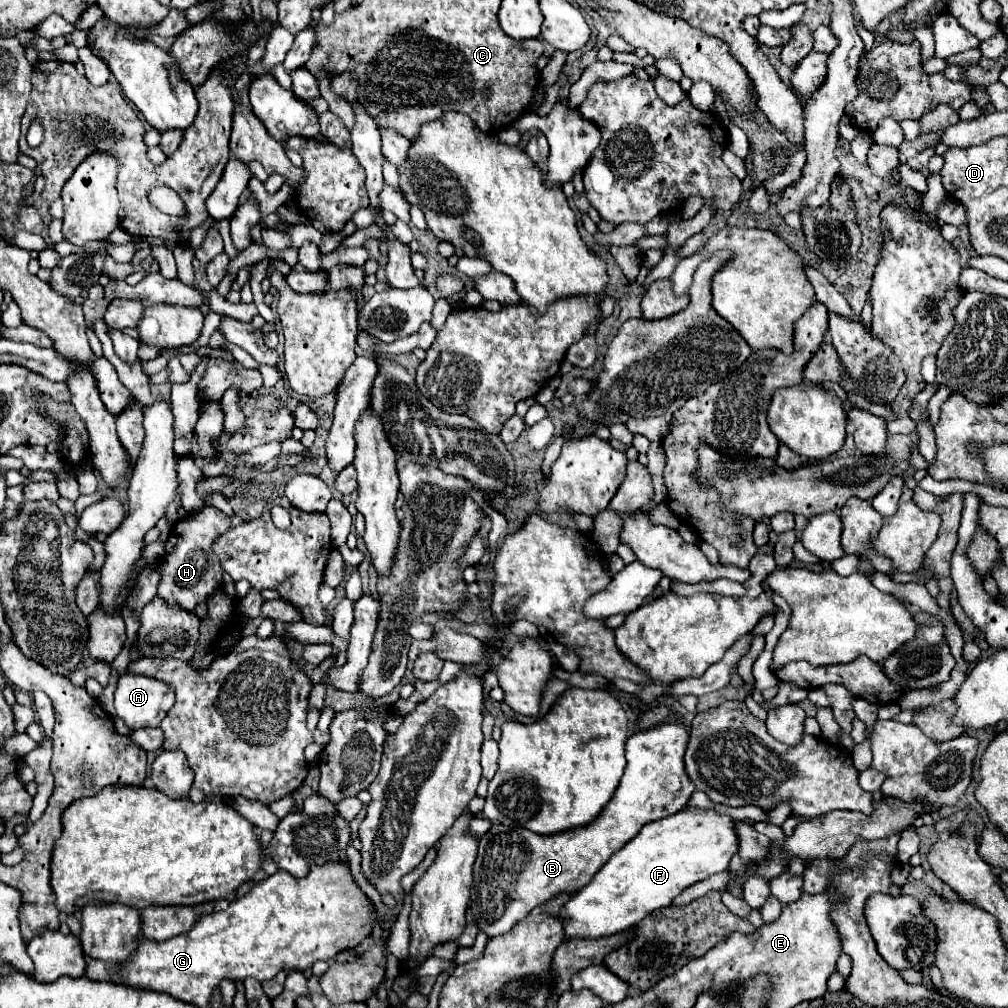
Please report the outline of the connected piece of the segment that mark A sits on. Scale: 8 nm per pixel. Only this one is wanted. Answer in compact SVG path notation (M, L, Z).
M124 673L118 681L114 697L116 715L132 729L158 727L172 705L172 687L164 685L162 681L132 673Z

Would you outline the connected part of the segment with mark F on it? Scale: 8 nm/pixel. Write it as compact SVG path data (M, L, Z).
M686 805L680 813L672 817L664 817L658 821L652 821L642 827L642 831L628 841L618 853L614 853L608 863L594 875L594 879L580 889L580 893L574 893L572 899L562 909L562 921L564 931L568 937L608 937L614 933L620 933L628 927L638 925L648 913L668 907L682 889L706 879L712 873L726 871L730 865L730 859L738 853L738 833L736 825L740 821L722 815L714 809L700 809Z

